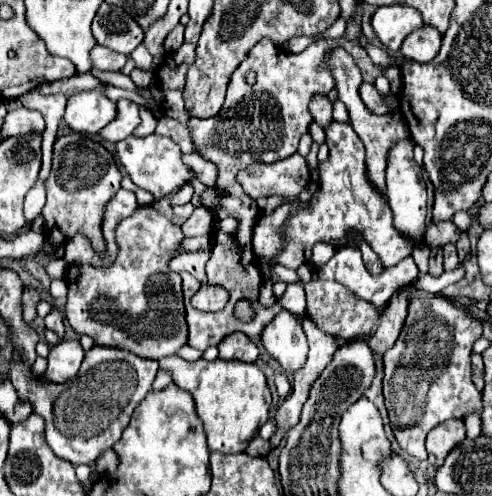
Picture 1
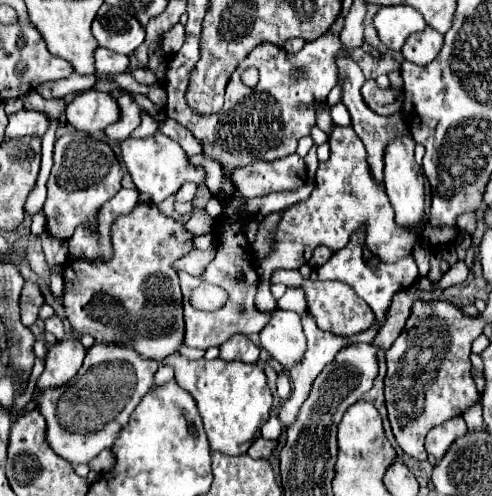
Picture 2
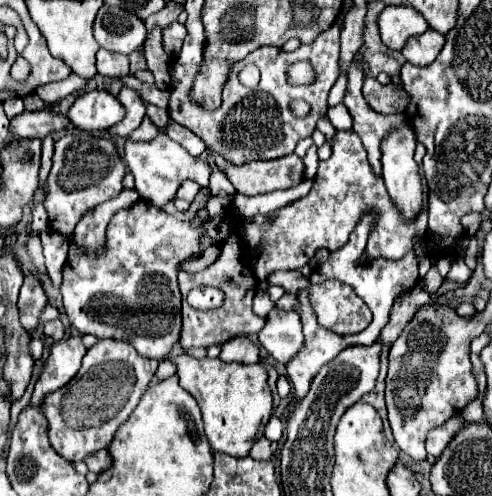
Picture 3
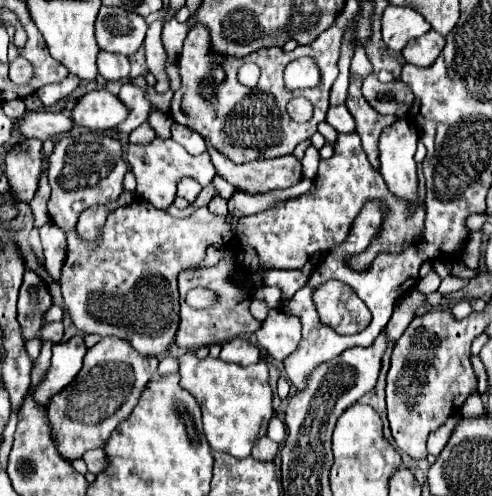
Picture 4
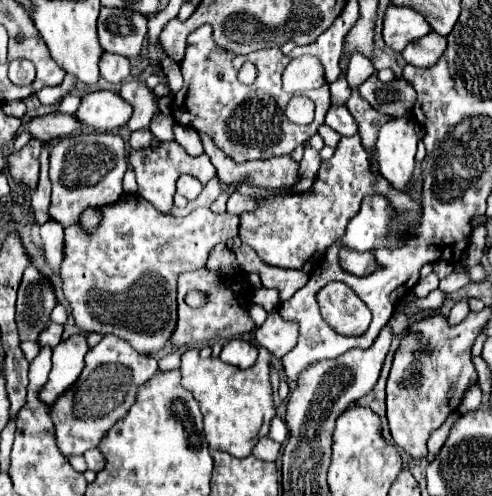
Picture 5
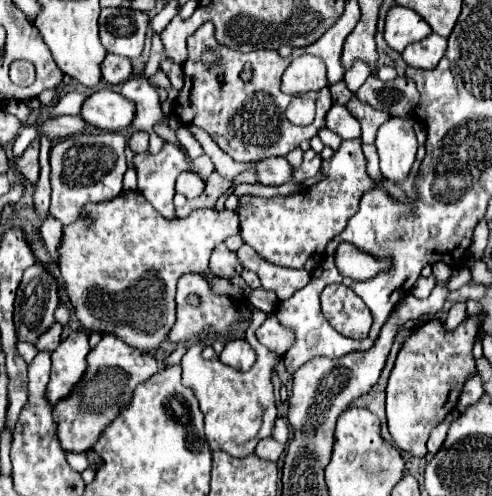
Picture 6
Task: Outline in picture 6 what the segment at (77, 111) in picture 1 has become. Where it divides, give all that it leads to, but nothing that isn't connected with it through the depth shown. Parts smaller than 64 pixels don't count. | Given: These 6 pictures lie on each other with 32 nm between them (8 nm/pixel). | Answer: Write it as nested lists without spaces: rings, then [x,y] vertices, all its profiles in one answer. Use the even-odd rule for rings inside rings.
[[[100,90],[86,98],[80,118],[98,130],[118,132],[130,126],[134,118],[134,104],[114,90]]]

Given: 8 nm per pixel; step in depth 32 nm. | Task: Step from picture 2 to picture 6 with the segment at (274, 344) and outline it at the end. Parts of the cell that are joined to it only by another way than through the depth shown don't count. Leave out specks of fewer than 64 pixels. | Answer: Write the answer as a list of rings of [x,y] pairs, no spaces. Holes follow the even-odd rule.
[[[274,312],[268,314],[266,322],[256,330],[256,338],[260,344],[264,344],[276,356],[284,356],[284,352],[288,352],[288,348],[294,344],[292,328],[280,324],[280,320],[276,320]]]

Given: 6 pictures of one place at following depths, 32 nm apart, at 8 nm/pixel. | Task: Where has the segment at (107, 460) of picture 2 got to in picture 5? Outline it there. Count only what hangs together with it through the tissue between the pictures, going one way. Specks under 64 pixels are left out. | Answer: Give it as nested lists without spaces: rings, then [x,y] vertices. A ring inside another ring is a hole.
[[[98,448],[88,450],[84,454],[84,458],[86,458],[86,464],[88,464],[88,470],[92,470],[92,472],[100,472],[100,468],[104,468],[104,464],[106,464],[106,460],[104,460],[104,456]]]

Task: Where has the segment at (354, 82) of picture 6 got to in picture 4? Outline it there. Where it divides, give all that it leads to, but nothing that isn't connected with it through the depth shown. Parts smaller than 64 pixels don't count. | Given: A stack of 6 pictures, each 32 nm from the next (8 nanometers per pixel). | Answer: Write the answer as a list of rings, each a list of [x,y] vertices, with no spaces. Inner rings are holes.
[[[358,47],[352,58],[350,66],[350,75],[358,75],[362,79],[366,78],[372,72],[372,65],[368,60],[365,48]]]

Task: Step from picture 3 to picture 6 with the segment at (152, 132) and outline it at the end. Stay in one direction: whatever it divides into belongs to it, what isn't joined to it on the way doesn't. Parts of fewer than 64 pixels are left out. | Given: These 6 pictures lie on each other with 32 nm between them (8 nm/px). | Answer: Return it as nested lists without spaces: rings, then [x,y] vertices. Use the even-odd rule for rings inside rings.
[[[134,132],[130,136],[130,140],[128,140],[128,146],[130,146],[132,152],[148,150],[148,136],[146,136],[146,132]]]

